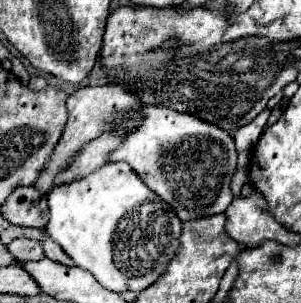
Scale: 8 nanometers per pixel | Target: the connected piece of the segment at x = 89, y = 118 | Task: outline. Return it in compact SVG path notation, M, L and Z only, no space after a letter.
M111 82L105 86L85 86L75 90L69 98L67 98L67 108L69 108L69 120L65 126L65 132L61 136L61 142L57 144L55 152L51 154L49 164L45 166L45 170L41 172L39 180L37 180L37 190L41 190L43 194L49 194L53 188L53 176L63 170L63 166L67 164L67 160L89 140L101 136L105 130L109 130L109 126L113 126L113 122L117 120L119 114L129 112L133 108L139 106L139 98L135 94L135 90L129 90L125 82Z

